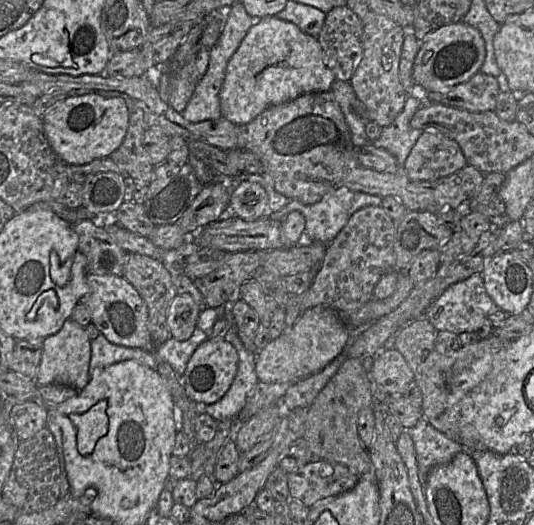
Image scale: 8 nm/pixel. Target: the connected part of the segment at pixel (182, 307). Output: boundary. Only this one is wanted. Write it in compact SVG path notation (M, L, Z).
M176 294L167 313L167 326L171 337L188 340L197 326L201 308L188 294Z

